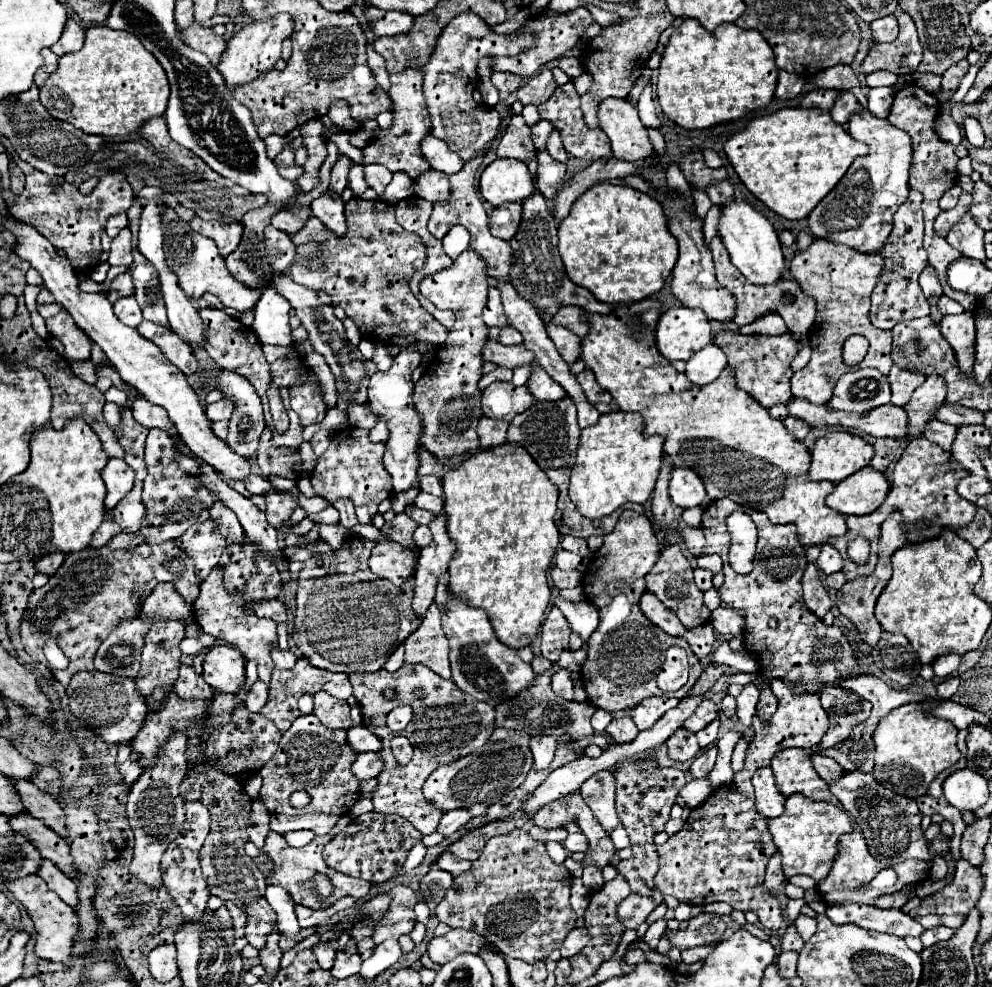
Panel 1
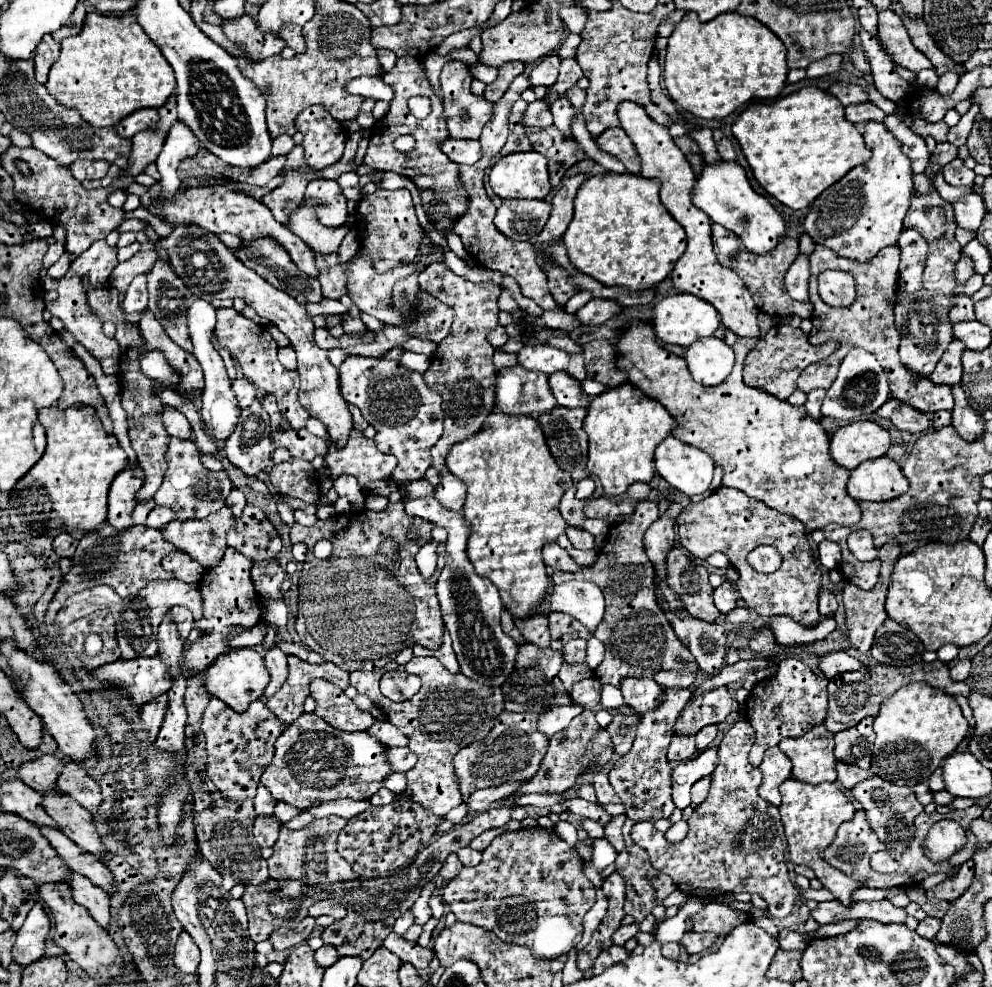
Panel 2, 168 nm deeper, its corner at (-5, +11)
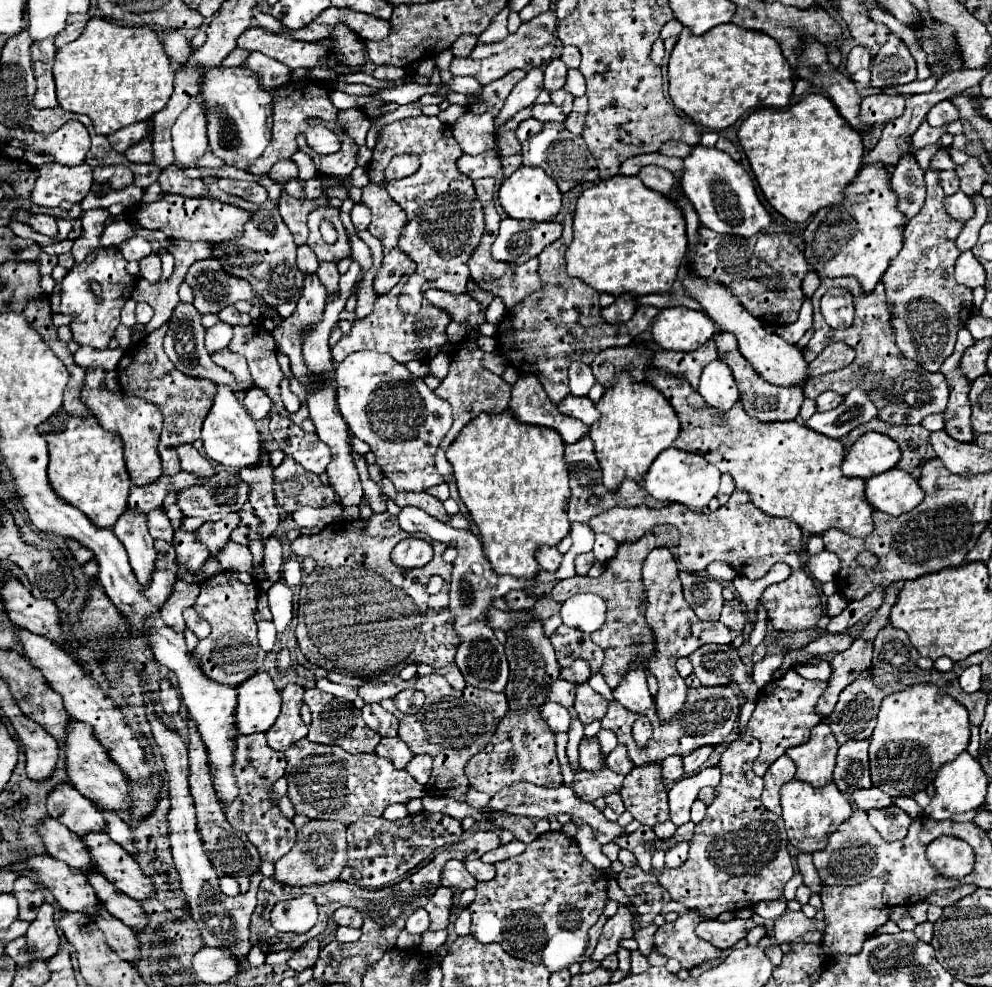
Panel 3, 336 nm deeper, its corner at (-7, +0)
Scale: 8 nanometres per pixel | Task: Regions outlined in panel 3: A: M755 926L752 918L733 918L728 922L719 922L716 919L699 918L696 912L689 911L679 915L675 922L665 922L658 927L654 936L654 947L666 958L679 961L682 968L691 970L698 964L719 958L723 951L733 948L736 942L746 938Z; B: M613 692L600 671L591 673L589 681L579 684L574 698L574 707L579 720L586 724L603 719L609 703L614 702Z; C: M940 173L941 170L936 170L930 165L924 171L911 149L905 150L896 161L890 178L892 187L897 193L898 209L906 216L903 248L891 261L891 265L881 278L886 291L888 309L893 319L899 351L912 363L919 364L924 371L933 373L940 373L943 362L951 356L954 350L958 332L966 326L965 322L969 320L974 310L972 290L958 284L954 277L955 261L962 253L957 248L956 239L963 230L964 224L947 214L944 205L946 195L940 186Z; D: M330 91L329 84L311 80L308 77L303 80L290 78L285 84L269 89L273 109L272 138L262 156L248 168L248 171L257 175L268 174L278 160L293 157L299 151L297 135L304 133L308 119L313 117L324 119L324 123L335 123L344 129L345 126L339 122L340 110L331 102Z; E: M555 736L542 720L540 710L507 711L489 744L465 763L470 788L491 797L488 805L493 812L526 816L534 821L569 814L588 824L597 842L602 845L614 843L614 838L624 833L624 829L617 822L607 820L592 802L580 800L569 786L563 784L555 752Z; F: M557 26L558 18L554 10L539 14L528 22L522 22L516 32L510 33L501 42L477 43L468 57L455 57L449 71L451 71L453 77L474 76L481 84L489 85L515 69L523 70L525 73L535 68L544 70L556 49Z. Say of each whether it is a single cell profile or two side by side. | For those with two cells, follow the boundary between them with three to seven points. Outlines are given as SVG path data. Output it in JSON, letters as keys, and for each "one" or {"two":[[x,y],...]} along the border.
{"A":{"two":[[700,918],[694,928],[694,932],[722,951]]},"B":{"two":[[585,683],[591,685],[609,702]]},"C":{"two":[[924,171],[924,200],[920,208],[907,222]]},"D":"one","E":{"two":[[562,784],[546,787],[530,782],[517,782],[506,785],[491,797]]},"F":"one"}

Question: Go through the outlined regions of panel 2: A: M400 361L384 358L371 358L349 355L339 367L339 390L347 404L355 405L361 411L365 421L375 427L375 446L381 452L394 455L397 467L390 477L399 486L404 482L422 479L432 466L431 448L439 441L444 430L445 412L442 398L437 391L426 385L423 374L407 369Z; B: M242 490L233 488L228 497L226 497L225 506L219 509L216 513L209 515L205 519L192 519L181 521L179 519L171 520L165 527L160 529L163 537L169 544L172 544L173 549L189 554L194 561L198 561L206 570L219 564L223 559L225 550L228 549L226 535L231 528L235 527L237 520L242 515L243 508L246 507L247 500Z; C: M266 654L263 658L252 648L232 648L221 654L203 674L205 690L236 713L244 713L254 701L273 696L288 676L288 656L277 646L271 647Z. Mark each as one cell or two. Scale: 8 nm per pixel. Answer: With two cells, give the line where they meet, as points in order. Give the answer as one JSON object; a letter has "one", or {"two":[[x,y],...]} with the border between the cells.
{"A":"one","B":"one","C":{"two":[[264,658],[263,662],[269,676],[268,683],[263,692],[264,698]]}}

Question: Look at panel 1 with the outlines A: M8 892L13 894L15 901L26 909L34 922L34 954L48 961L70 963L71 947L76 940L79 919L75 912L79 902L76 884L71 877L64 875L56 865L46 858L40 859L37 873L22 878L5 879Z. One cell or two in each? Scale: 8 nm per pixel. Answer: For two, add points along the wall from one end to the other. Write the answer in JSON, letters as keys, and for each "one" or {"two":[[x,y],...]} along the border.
{"A":{"two":[[36,875],[55,893],[75,909]]}}

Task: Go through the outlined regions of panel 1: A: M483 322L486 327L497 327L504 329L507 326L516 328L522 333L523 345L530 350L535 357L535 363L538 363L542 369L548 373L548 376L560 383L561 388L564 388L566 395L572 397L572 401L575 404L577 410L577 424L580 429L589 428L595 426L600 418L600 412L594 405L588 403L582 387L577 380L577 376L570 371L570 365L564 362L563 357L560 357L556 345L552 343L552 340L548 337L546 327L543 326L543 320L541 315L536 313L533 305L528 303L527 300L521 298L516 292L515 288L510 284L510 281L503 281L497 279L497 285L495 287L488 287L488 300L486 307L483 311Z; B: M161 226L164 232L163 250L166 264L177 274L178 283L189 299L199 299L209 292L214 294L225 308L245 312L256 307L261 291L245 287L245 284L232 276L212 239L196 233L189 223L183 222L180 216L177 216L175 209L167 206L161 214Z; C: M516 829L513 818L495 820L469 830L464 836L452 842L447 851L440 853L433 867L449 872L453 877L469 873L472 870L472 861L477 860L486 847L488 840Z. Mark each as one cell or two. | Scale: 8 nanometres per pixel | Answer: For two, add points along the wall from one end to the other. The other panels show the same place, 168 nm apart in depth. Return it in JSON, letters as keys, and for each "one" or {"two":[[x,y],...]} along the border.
{"A":{"two":[[495,287],[500,294],[502,311],[506,317],[507,325]]},"B":"one","C":{"two":[[447,851],[457,857],[471,861]]}}

